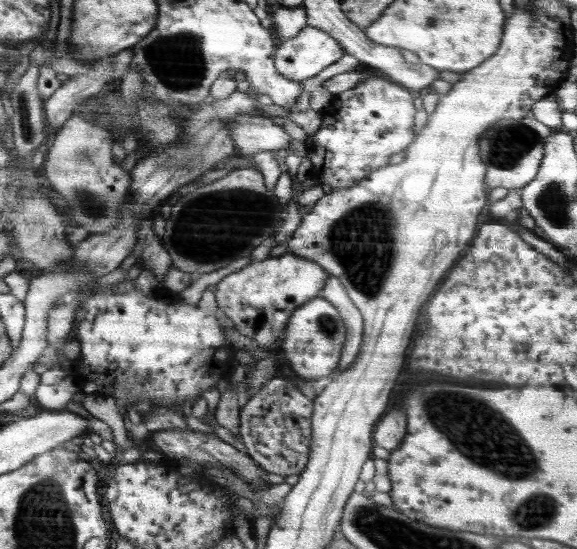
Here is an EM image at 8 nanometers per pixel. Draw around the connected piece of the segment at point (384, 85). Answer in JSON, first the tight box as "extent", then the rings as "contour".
{"extent":[309,76,417,189],"contour":[[[383,76],[377,80],[363,81],[354,89],[335,95],[328,107],[318,111],[321,114],[321,125],[317,133],[311,136],[313,142],[309,142],[309,145],[315,145],[315,151],[323,147],[331,153],[331,155],[313,153],[313,159],[310,159],[312,179],[316,180],[317,184],[328,183],[332,189],[353,187],[376,169],[388,165],[393,153],[407,150],[407,145],[413,139],[413,117],[417,113],[413,107],[413,97],[416,96],[417,93],[413,93],[411,89],[403,88],[403,85],[398,85],[395,81],[387,81]]]}

